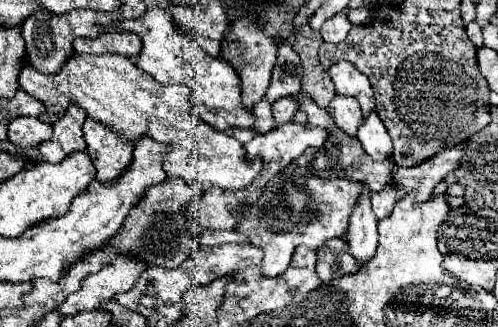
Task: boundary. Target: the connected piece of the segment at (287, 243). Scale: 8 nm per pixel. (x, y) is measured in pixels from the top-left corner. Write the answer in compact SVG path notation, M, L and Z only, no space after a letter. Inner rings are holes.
M299 92L289 98L297 100L299 110L307 114L307 126L321 126L329 132L323 150L305 150L299 158L295 158L287 168L283 168L261 194L257 206L251 206L245 212L245 220L239 224L237 232L251 238L251 244L263 248L263 272L265 276L279 276L287 270L291 254L299 244L305 244L313 250L321 248L329 238L341 238L347 232L351 210L359 198L361 184L369 184L371 190L383 190L383 186L391 186L393 160L389 162L373 162L367 158L365 150L359 146L357 138L347 138L343 130L331 122L331 116L315 106L315 102Z

